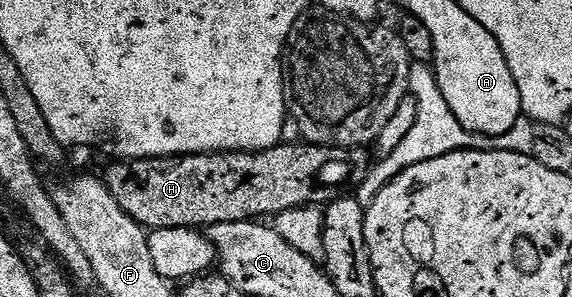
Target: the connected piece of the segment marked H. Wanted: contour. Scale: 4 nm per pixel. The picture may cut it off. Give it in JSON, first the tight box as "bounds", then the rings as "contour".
{"bounds":[102,142,370,230],"contour":[[[281,142],[261,152],[206,152],[199,156],[151,156],[149,160],[120,158],[112,162],[116,164],[109,166],[108,173],[103,173],[102,179],[107,184],[110,194],[114,194],[118,206],[122,206],[122,210],[126,214],[130,214],[130,218],[137,220],[141,228],[145,230],[154,228],[194,228],[200,230],[205,226],[221,224],[222,222],[238,222],[239,220],[251,220],[253,218],[272,218],[278,212],[285,212],[291,208],[305,208],[307,204],[317,206],[333,204],[335,200],[343,200],[349,193],[357,189],[366,178],[370,169],[370,161],[368,162],[367,151],[364,148],[323,148],[317,144],[309,144],[307,142],[299,142],[300,144],[288,143]]]}

